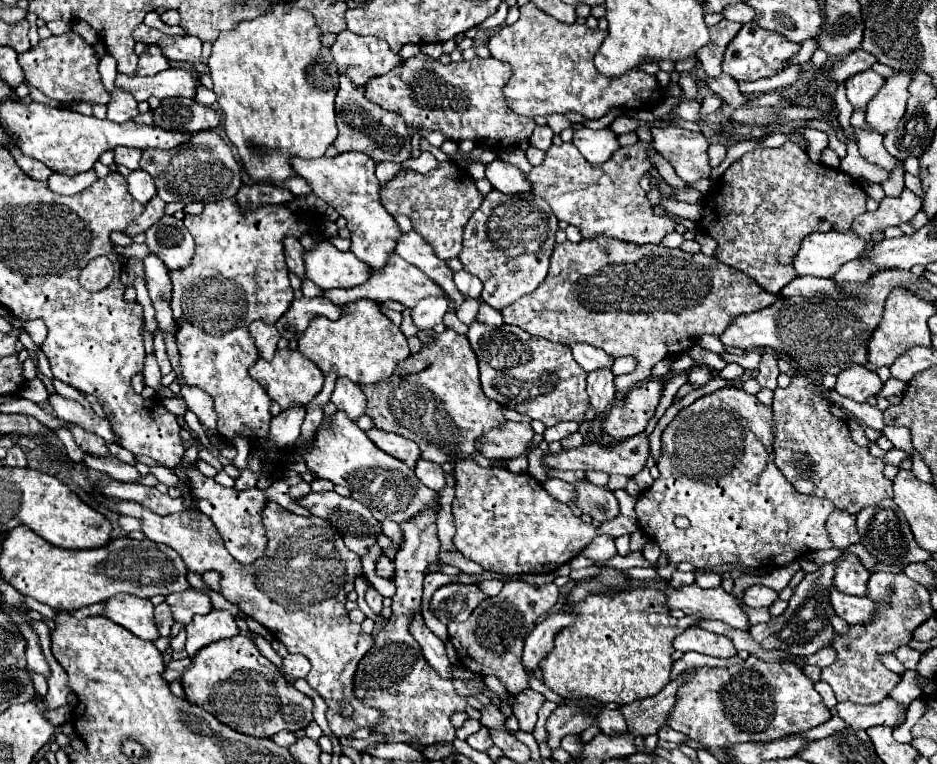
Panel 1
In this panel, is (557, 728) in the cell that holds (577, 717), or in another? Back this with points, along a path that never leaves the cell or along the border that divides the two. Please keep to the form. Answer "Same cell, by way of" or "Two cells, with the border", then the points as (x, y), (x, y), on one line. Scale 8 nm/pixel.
Same cell, by way of (560, 732)

